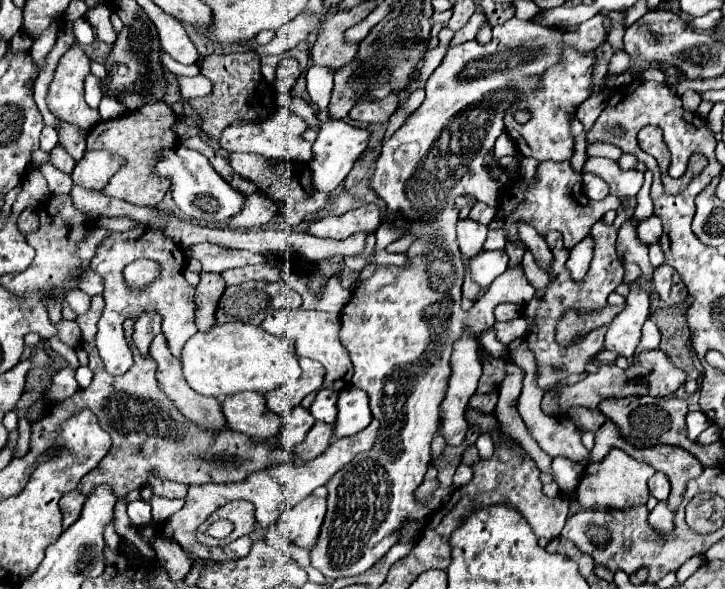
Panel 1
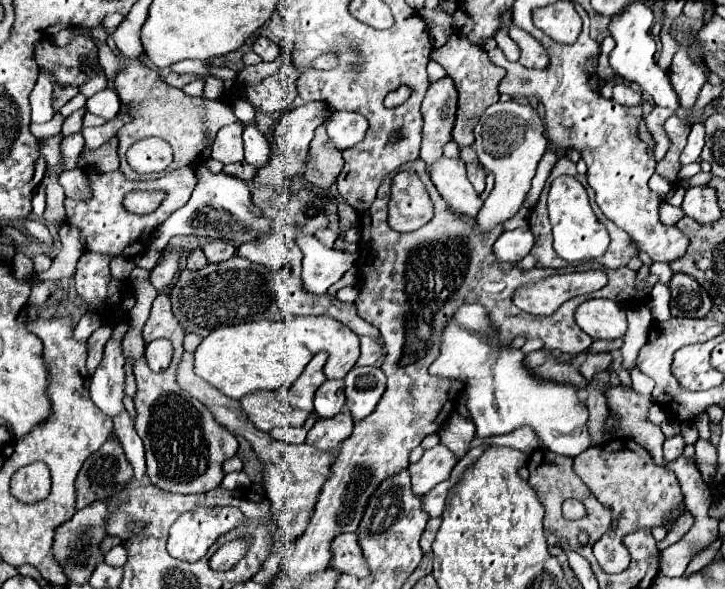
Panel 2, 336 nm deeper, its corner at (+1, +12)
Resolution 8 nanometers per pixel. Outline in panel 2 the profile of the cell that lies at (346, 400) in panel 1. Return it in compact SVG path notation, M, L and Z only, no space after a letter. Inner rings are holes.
M352 368L346 378L346 408L354 420L374 412L386 388L386 376L380 368Z

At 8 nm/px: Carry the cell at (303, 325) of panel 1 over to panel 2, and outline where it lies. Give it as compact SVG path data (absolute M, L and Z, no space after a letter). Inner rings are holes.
M292 316L290 320L286 320L288 332L298 338L312 354L324 350L328 352L328 362L324 366L324 374L326 378L344 378L352 366L356 364L358 356L360 356L360 348L358 348L358 336L344 324L340 324L334 318L328 316Z

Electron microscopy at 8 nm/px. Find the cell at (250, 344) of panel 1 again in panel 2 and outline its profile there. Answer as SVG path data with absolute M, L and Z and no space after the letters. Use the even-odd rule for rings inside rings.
M258 320L212 330L196 348L196 374L234 400L254 390L280 390L290 386L306 368L312 352L302 344L288 344L282 338L282 326L284 322Z

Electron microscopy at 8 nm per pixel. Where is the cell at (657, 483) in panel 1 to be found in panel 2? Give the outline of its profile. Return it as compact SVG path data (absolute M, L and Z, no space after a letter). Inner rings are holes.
M674 436L674 438L668 438L664 442L664 460L666 462L672 462L676 458L682 456L682 450L684 450L684 440L682 436Z

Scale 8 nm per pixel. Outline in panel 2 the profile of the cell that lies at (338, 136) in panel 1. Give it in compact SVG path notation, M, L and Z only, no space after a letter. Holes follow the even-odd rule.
M334 112L328 122L328 136L336 148L346 150L364 140L368 120L358 112Z

